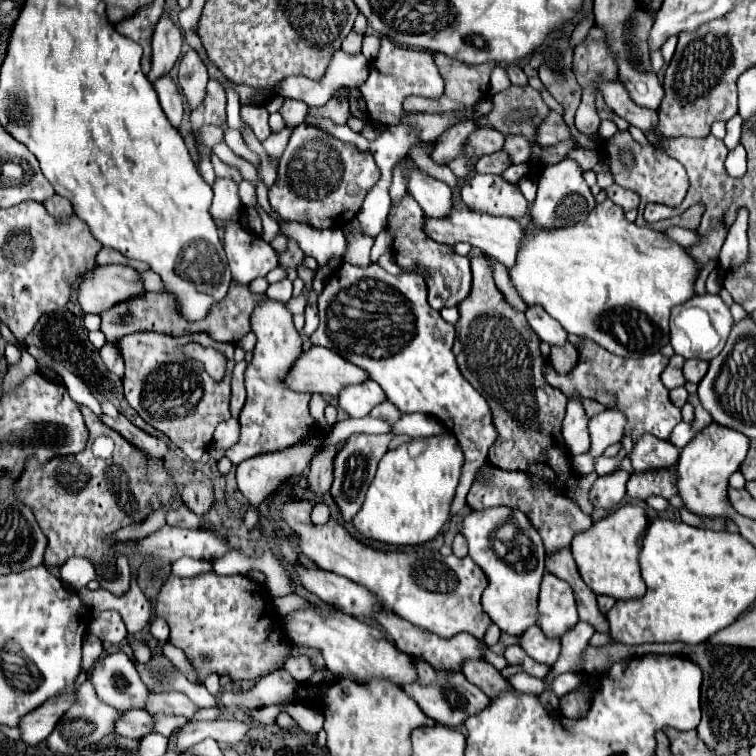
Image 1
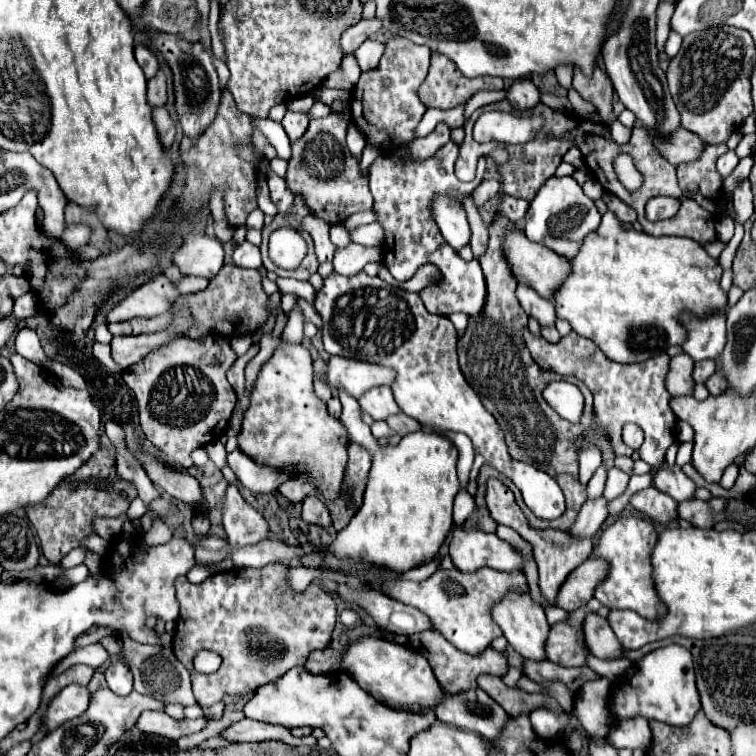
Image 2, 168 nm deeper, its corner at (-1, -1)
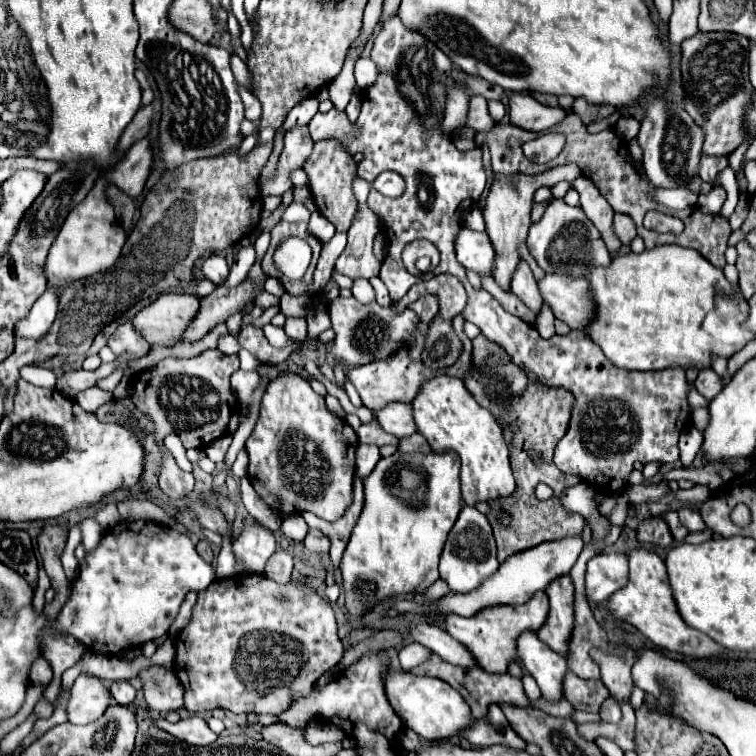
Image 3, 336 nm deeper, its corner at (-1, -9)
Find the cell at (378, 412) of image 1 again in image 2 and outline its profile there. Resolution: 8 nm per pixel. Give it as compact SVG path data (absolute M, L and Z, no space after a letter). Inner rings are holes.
M404 413L394 415L394 417L388 417L386 423L388 423L390 429L394 429L400 437L402 437L402 435L408 435L408 433L414 433L414 431L418 431L418 429L422 429L422 425L420 425L416 419L412 419L412 417L404 415Z

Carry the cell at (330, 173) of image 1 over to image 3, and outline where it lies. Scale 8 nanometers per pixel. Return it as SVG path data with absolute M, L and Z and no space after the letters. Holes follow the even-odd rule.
M326 139L314 143L314 149L310 157L306 159L304 171L310 181L310 193L314 197L314 203L322 217L326 217L336 231L348 231L356 213L358 213L358 201L352 195L352 179L356 177L356 161L348 153L348 149L338 139Z

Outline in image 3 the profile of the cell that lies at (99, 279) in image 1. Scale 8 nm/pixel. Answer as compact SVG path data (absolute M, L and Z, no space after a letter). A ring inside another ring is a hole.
M184 291L162 293L154 303L150 303L148 307L144 307L140 313L134 315L132 325L140 333L144 333L144 337L150 341L150 345L172 345L182 335L186 325L194 319L196 311L198 311L198 297L184 293Z

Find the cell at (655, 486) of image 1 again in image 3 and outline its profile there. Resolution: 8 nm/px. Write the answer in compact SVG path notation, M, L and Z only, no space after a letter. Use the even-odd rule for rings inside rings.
M650 517L650 519L644 519L640 523L638 541L668 547L668 545L672 545L674 539L672 539L672 533L670 533L670 529L662 517Z

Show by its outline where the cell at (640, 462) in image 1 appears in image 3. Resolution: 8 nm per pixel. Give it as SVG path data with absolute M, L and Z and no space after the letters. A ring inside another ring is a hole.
M680 507L678 509L678 515L680 515L680 521L682 525L688 529L688 531L702 531L706 525L698 513L698 509L694 507Z

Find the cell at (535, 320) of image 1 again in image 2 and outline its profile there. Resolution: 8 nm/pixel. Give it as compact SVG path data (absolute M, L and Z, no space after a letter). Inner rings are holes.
M518 283L516 289L516 297L520 301L520 305L524 307L524 311L538 319L540 325L554 325L556 321L556 313L554 313L554 305L542 297L538 297L538 293L534 293L534 289L530 289L528 285Z

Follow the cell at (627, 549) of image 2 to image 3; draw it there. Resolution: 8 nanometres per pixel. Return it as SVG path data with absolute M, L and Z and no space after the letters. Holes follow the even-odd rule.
M644 547L628 549L628 559L630 559L630 581L626 583L626 587L618 589L608 599L608 611L616 621L630 623L644 637L648 637L654 645L676 651L676 653L696 655L696 657L710 657L710 655L718 655L718 653L724 651L710 637L706 637L704 633L688 627L682 621L682 617L676 609L676 603L672 599L672 589L670 589L668 577L666 577L664 561L654 551L644 549Z

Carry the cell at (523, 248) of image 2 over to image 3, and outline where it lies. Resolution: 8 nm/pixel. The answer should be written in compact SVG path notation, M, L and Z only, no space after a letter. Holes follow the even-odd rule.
M546 273L538 281L540 295L554 317L578 331L584 329L594 315L594 303L586 287L588 281L584 277L566 277L560 273Z

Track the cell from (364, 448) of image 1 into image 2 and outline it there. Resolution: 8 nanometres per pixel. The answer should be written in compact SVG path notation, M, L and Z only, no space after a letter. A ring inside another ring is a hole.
M352 443L348 447L348 457L350 459L344 473L342 493L338 501L326 505L330 509L336 531L342 531L360 509L364 487L366 487L366 475L370 471L370 453L364 447Z

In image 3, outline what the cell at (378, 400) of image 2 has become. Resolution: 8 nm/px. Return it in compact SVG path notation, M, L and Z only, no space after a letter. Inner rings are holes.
M390 403L384 409L376 411L376 421L386 433L392 433L396 437L408 437L416 433L416 425L412 419L412 407L406 403Z

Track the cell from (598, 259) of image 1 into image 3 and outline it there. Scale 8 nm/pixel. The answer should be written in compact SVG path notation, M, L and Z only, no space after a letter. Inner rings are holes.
M656 245L654 249L644 249L642 253L626 253L626 255L616 255L612 257L612 263L606 267L594 267L588 273L588 283L590 283L590 295L594 305L594 317L592 321L586 325L584 335L590 337L596 345L600 345L600 349L604 351L604 355L620 369L636 369L636 371L658 371L658 369L666 369L666 367L710 367L710 355L724 355L730 357L732 353L740 351L748 341L754 339L754 335L750 331L742 329L742 323L748 317L748 303L742 297L742 293L738 289L734 289L730 285L730 281L724 277L724 273L720 269L716 269L714 265L710 265L698 251L694 249L686 249L680 245Z

